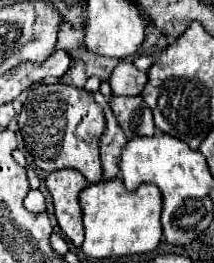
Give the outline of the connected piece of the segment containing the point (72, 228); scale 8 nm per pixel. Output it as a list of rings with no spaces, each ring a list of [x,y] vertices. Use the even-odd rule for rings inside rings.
[[[74,169],[54,171],[46,177],[46,187],[54,199],[54,211],[62,233],[80,247],[84,241],[84,227],[82,227],[82,211],[78,203],[80,191],[88,185],[86,177]]]

